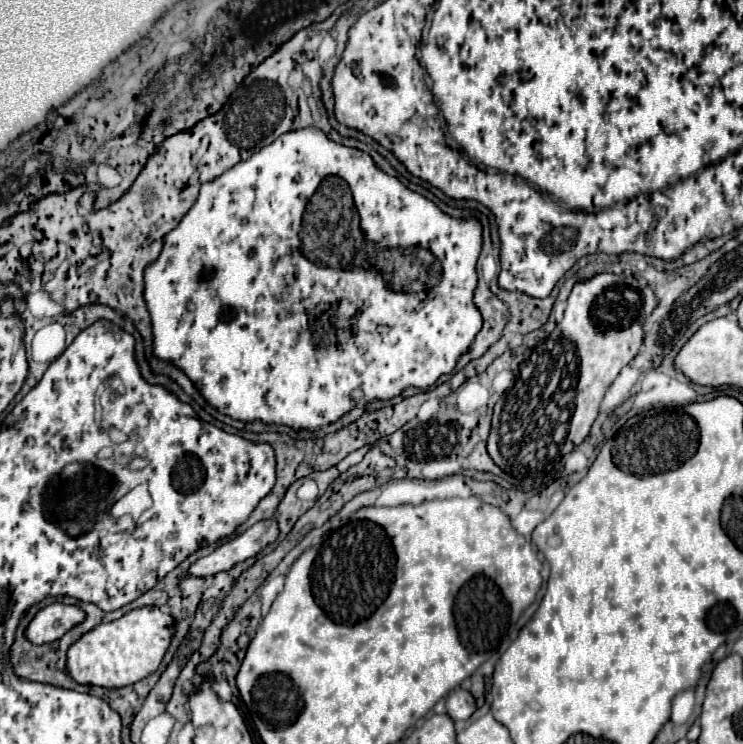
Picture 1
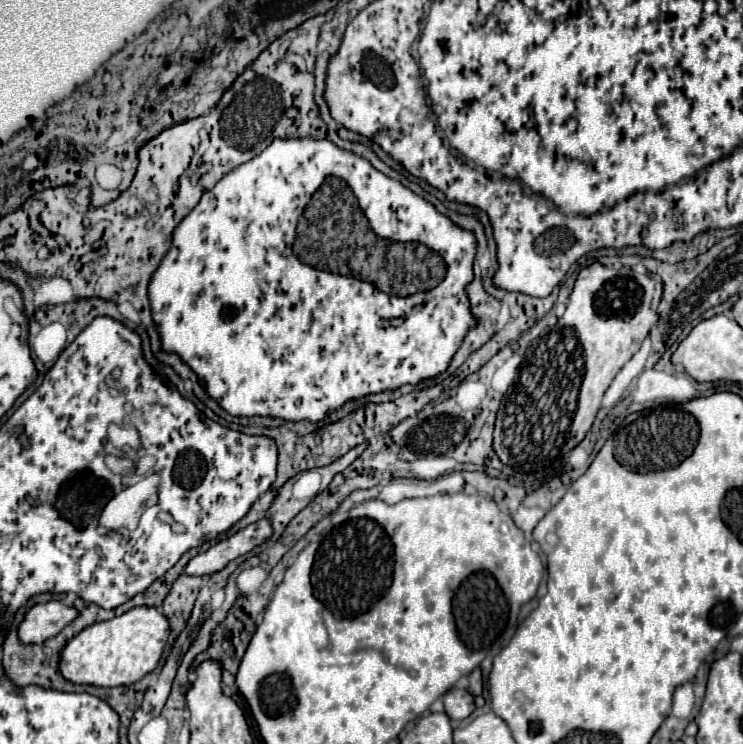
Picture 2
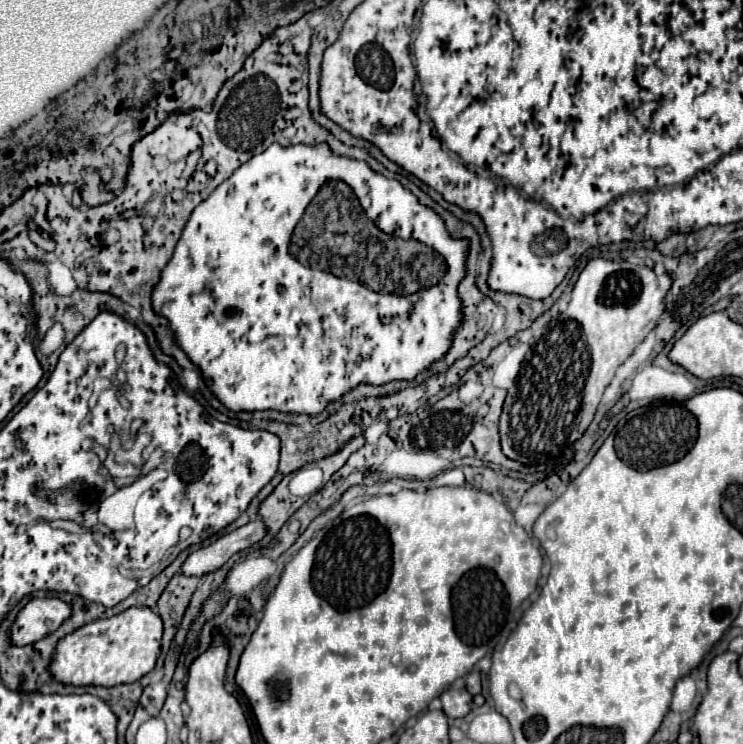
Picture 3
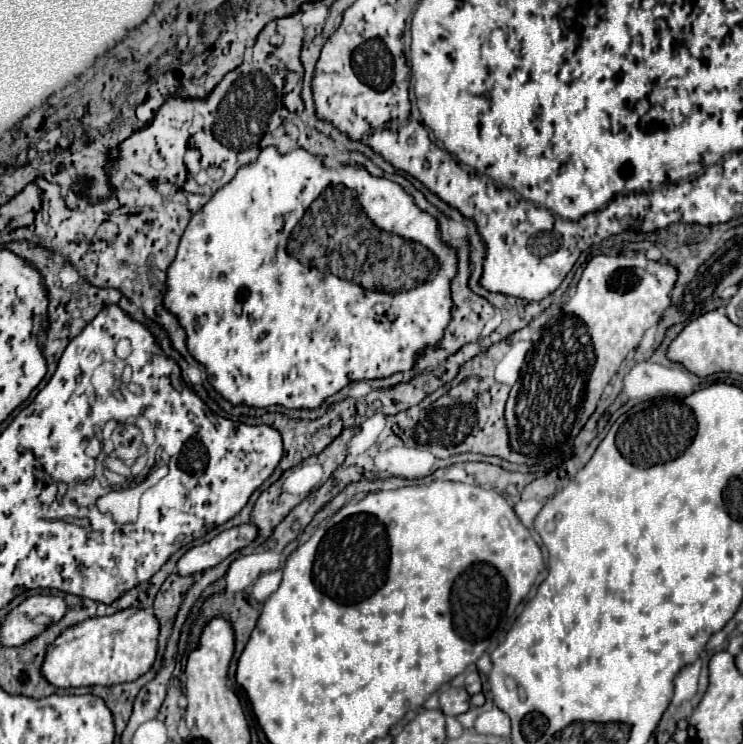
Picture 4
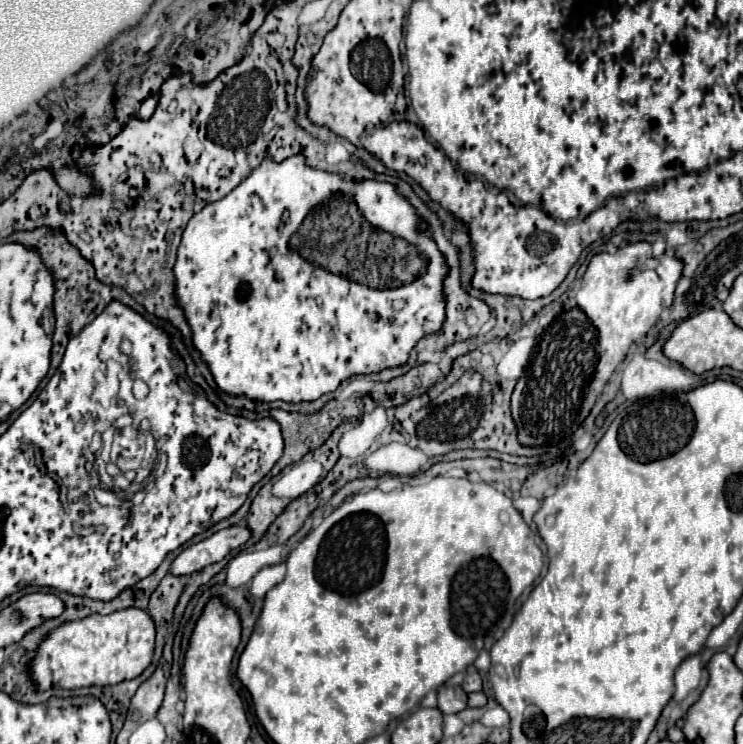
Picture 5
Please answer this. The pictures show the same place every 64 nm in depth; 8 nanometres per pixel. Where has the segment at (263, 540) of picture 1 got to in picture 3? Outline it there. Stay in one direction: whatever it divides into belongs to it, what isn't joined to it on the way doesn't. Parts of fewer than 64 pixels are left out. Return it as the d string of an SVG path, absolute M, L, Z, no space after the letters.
M260 518L254 522L248 522L246 526L220 536L210 546L192 552L182 566L182 574L186 574L186 576L210 574L210 572L222 568L240 550L246 550L246 548L254 546L256 542L260 542L264 536L266 536L266 524Z

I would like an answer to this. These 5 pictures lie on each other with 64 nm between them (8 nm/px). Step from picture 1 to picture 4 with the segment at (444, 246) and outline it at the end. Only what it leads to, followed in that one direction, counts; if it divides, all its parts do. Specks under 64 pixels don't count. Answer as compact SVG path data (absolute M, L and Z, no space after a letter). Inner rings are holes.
M268 146L260 152L260 156L250 162L244 164L236 176L224 184L192 218L190 224L186 228L186 232L180 238L178 244L178 254L174 258L174 262L168 268L168 278L166 278L166 294L164 294L164 308L176 316L178 324L184 328L186 332L186 348L188 352L206 368L208 374L208 382L212 384L212 388L222 394L224 400L228 400L230 404L238 406L238 404L246 404L246 406L256 406L256 408L266 408L266 406L284 406L290 410L314 410L318 408L328 396L340 392L346 384L356 382L356 380L370 380L370 378L388 378L392 374L398 372L406 372L412 370L412 366L416 364L416 358L420 354L424 354L426 348L438 348L440 340L444 336L446 326L452 320L452 292L450 292L450 282L458 272L458 256L456 250L446 246L440 240L440 230L438 230L438 220L434 216L430 216L428 212L420 210L414 204L414 198L396 182L386 178L376 178L372 176L364 166L358 164L340 164L336 168L328 168L324 166L324 158L322 156L314 156L310 152L306 152L304 148L296 148L288 154L280 154L274 146ZM324 184L346 184L348 188L354 188L358 192L358 202L370 220L381 230L391 233L397 233L398 236L406 236L410 240L418 240L420 244L426 244L426 248L434 248L434 252L438 252L438 260L442 260L442 268L438 268L438 276L434 276L434 280L430 280L430 284L422 284L422 288L414 288L414 292L376 292L358 288L358 284L354 284L349 280L338 278L338 276L330 276L330 272L322 272L312 266L298 264L296 258L287 252L287 241L290 239L292 230L304 216L306 208L310 206L310 200L314 200L314 196L318 196L318 192L322 192Z

